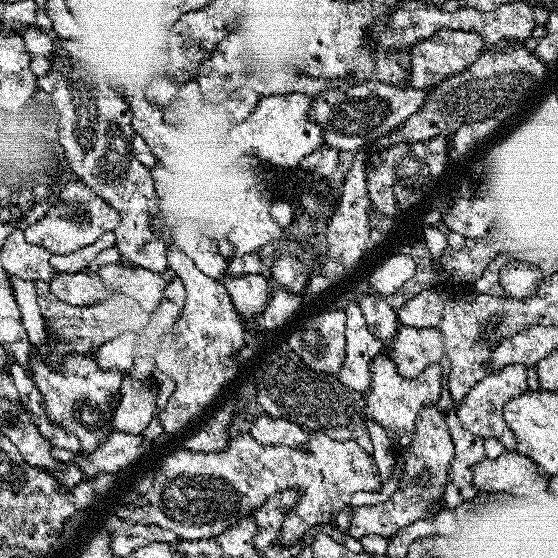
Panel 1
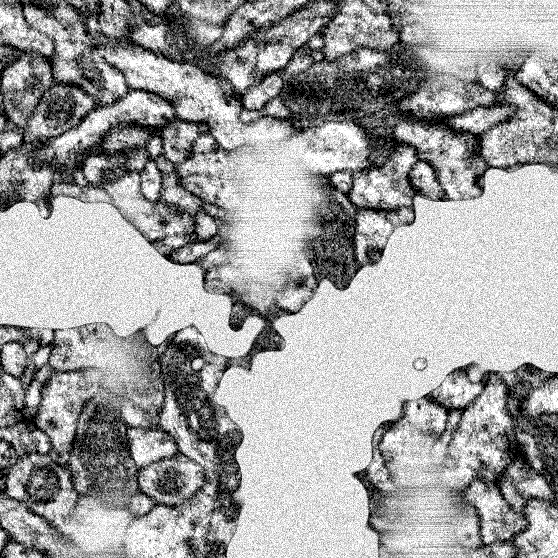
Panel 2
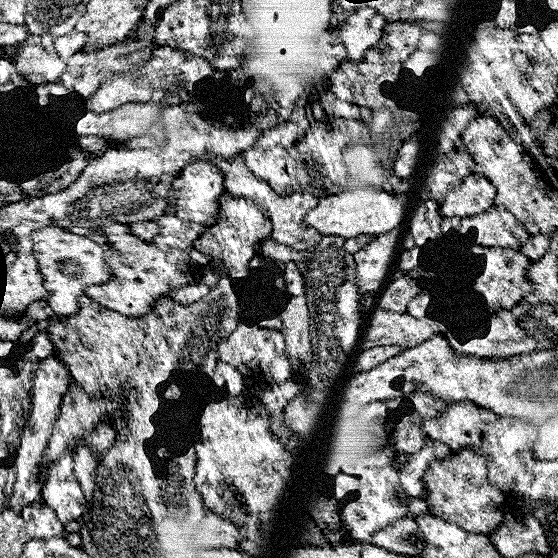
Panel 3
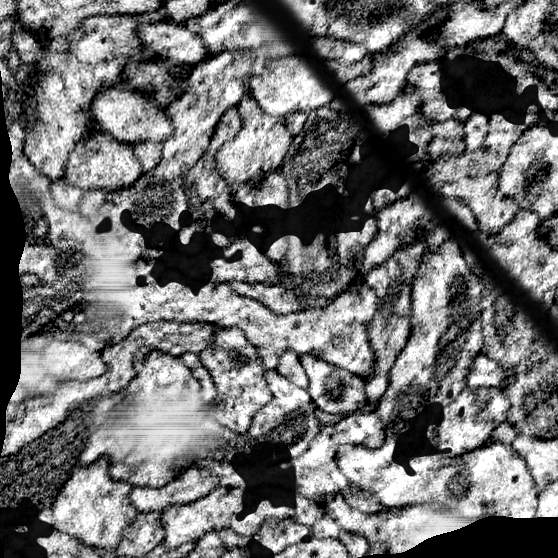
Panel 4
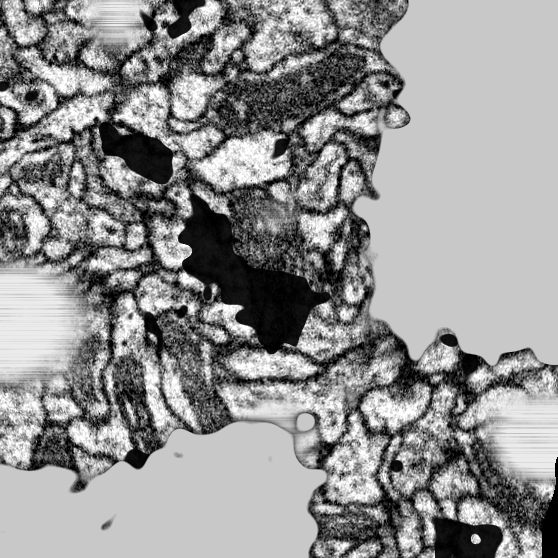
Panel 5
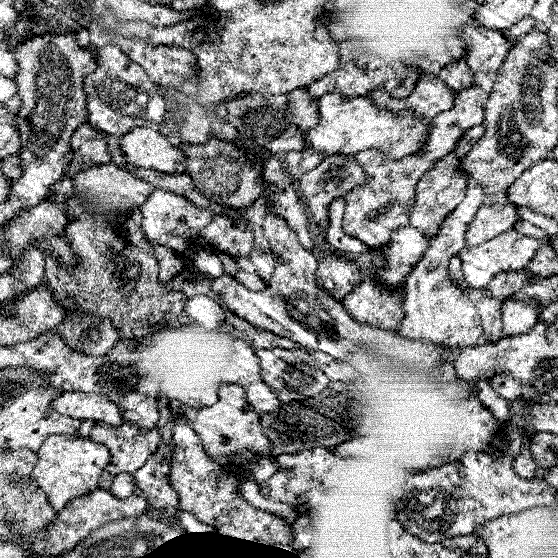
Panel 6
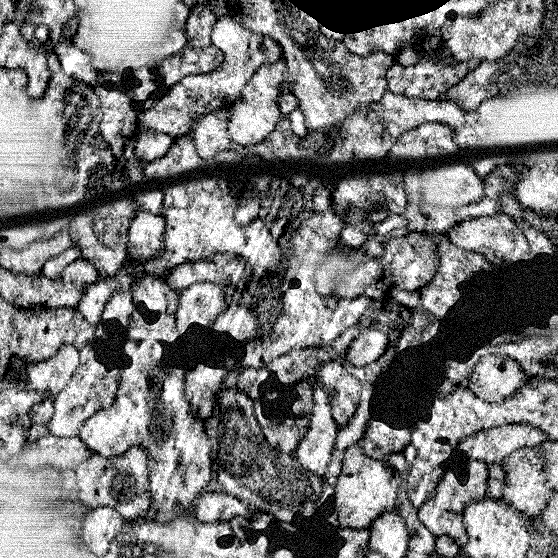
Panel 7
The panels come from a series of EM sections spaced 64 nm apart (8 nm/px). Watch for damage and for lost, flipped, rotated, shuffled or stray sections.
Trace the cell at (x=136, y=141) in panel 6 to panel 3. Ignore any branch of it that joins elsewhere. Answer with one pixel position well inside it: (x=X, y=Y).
(x=474, y=195)

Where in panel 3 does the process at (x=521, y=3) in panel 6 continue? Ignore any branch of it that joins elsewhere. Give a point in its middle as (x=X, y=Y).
(x=37, y=60)

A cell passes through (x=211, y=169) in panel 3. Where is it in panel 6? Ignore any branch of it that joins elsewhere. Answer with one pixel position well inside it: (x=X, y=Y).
(x=456, y=76)

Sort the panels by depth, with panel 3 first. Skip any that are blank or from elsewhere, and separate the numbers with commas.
3, 4, 2, 5, 7, 1, 6

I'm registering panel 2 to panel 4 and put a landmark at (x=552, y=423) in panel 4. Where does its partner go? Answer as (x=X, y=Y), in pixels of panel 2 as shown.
(x=106, y=495)

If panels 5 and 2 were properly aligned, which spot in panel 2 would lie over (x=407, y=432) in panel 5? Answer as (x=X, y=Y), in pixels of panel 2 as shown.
(x=464, y=417)

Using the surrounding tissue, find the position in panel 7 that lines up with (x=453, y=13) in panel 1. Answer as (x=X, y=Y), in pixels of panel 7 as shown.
(x=441, y=106)

